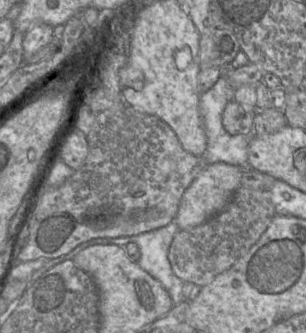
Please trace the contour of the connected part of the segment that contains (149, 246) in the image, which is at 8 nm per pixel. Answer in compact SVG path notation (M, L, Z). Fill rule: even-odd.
M172 222L164 227L161 227L152 231L136 234L133 236L92 239L87 242L81 243L69 253L63 256L60 256L61 258L56 259L56 264L54 264L53 266L50 266L49 270L59 263L62 263L67 260L72 260L79 252L96 244L103 244L103 245L114 244L114 245L123 247L127 245L128 243L135 243L139 247L139 250L140 250L140 258L137 261L137 264L163 285L163 287L166 289L166 291L168 292L168 294L170 295L172 299L173 306L175 306L185 301L185 298L183 295L183 283L184 282L174 274L169 258L168 258L168 253L169 253L169 248L172 243L172 240L175 234L179 230L180 229L177 226L177 224L175 222Z

